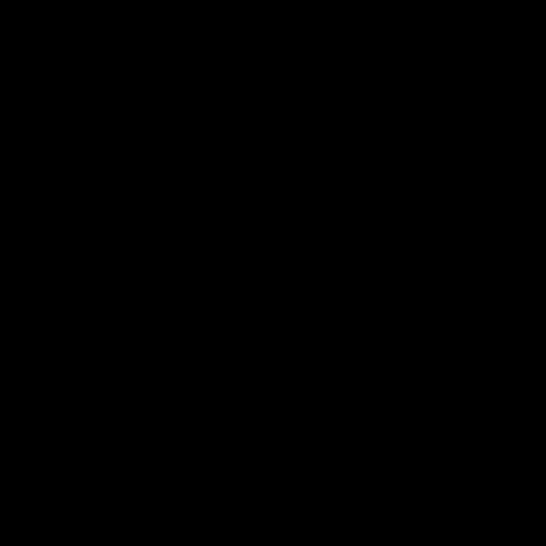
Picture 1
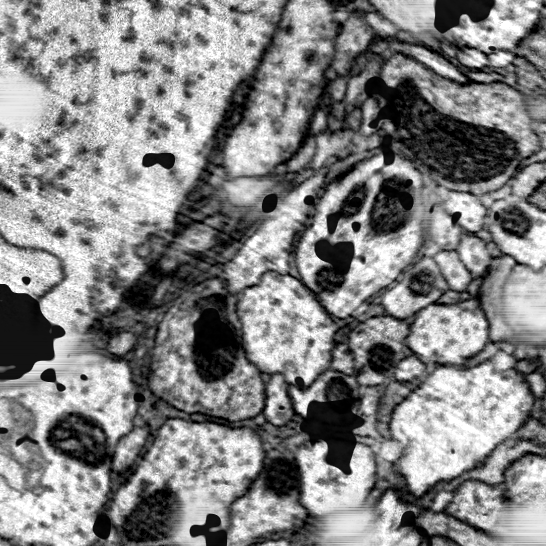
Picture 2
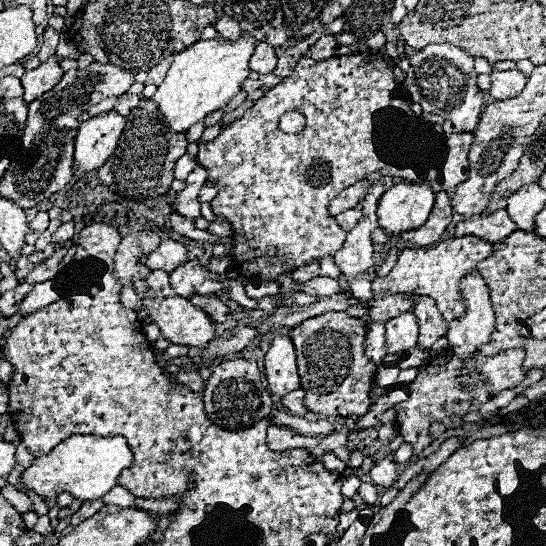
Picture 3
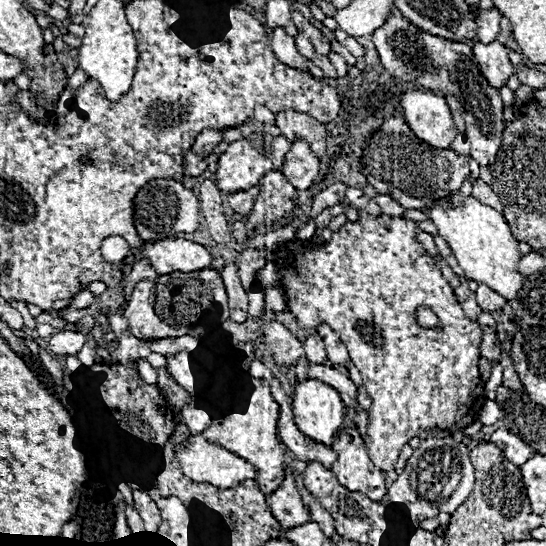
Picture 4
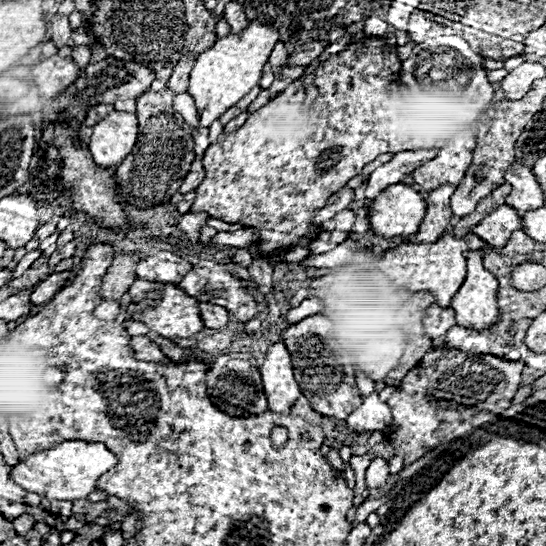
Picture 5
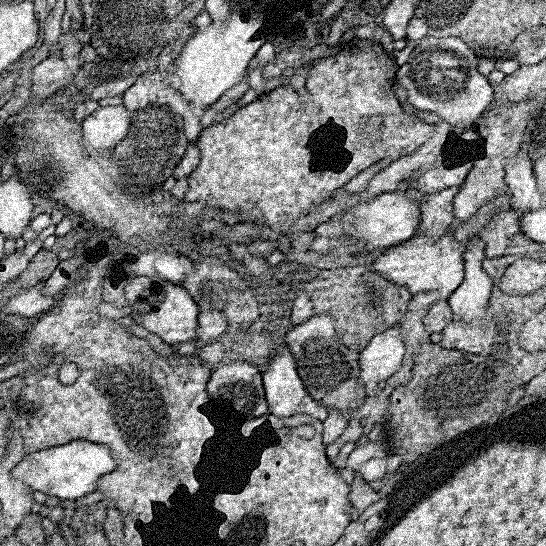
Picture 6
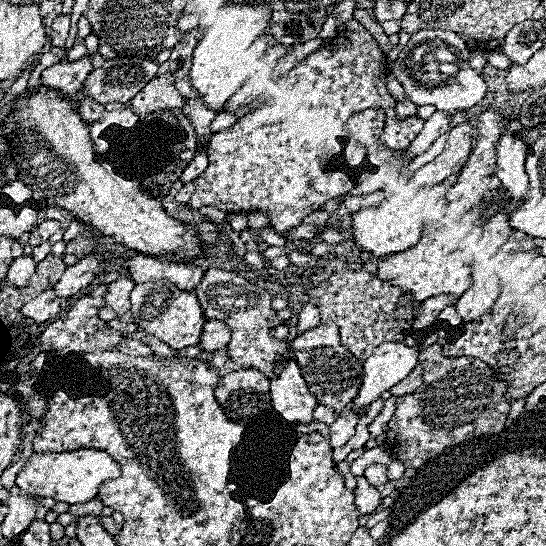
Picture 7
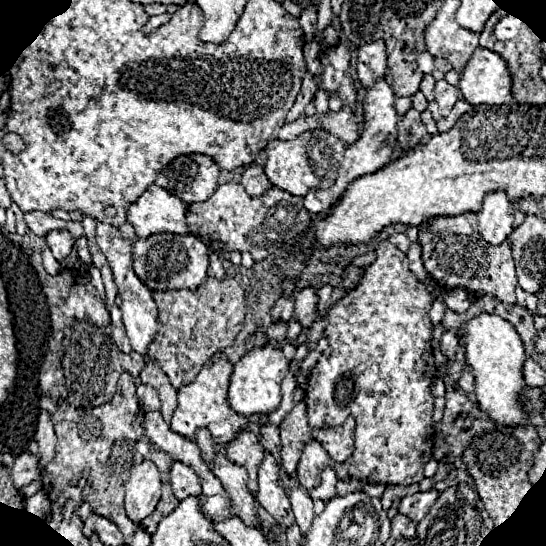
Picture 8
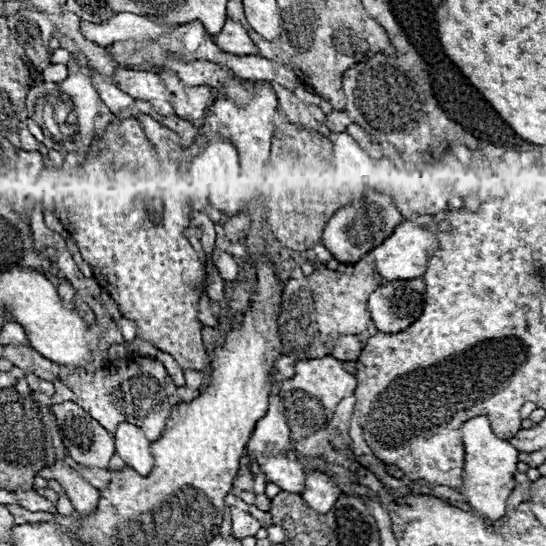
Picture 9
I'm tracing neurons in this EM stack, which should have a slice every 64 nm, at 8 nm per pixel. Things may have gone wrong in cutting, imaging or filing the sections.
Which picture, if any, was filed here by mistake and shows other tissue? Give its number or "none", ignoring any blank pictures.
2

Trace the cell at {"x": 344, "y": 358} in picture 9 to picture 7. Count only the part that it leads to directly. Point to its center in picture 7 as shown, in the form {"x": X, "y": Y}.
{"x": 217, "y": 334}

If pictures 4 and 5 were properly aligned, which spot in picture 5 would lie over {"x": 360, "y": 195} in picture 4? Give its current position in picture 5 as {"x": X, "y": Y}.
{"x": 183, "y": 207}

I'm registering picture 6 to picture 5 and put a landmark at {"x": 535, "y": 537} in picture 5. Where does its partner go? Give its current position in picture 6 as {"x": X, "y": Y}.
{"x": 544, "y": 536}

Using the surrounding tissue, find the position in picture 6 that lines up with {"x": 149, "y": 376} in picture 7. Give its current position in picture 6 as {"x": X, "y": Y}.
{"x": 142, "y": 370}

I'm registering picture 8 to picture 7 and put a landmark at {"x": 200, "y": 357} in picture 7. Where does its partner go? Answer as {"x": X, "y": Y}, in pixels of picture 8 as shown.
{"x": 249, "y": 163}

